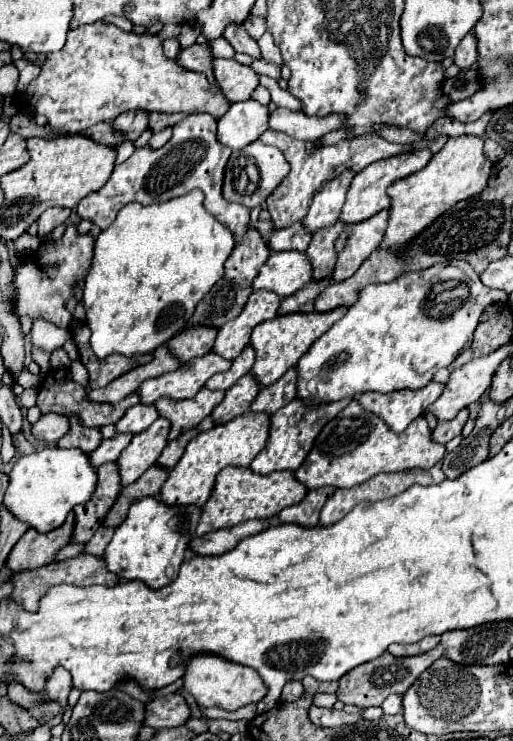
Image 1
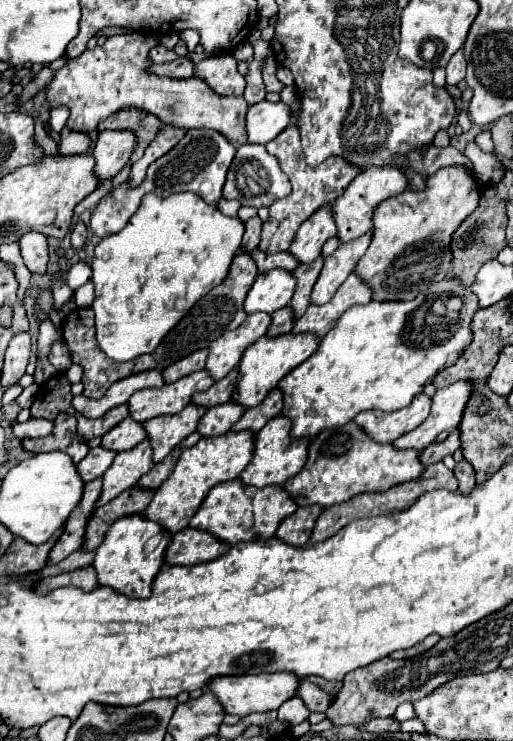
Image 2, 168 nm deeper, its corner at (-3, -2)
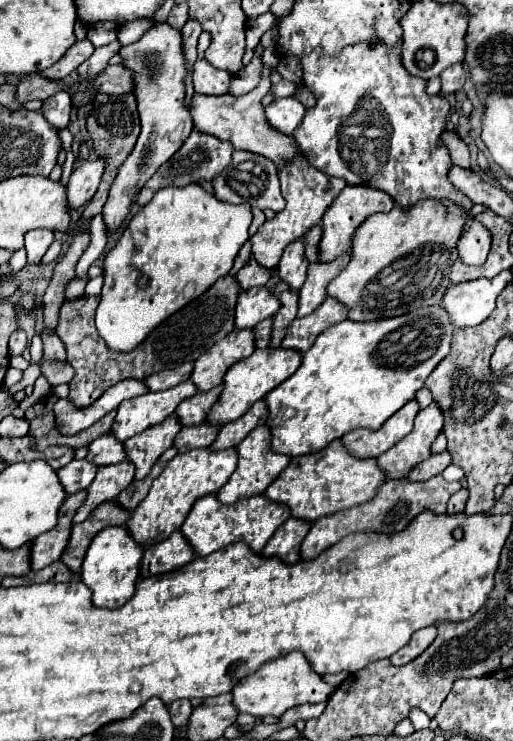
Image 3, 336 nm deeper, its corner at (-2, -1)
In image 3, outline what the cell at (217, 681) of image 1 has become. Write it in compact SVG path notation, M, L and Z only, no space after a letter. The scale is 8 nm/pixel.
M291 651L281 659L273 659L271 663L265 663L257 673L253 673L247 679L241 679L231 691L235 709L239 713L249 713L255 717L265 717L265 715L279 717L291 707L297 707L303 703L327 701L331 693L333 693L333 687L321 681L321 677L309 667L301 651Z

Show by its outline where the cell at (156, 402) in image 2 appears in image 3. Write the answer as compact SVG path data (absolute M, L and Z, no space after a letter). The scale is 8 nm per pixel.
M187 379L187 381L179 383L179 387L171 387L171 389L159 391L159 393L149 391L141 397L127 399L119 405L111 431L115 433L115 437L119 441L125 441L131 435L137 435L143 429L167 419L183 399L195 395L197 391L199 389L193 383L189 383L189 379Z

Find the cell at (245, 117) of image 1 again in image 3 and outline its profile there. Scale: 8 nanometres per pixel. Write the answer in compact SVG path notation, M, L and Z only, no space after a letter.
M283 97L283 99L273 99L265 107L265 117L283 135L291 135L293 129L301 123L305 115L305 107L295 99L295 97Z

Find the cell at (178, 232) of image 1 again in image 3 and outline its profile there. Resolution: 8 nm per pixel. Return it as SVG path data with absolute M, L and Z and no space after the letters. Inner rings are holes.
M193 183L193 185L187 185L187 187L181 187L181 189L175 189L175 187L167 187L163 191L159 191L151 203L147 203L131 221L129 225L125 227L125 231L121 233L117 245L105 255L103 259L103 291L101 291L101 301L99 301L99 307L97 307L97 313L95 313L95 323L97 323L97 331L101 335L101 339L107 343L107 347L111 351L117 351L117 353L127 353L127 351L133 351L139 343L143 343L143 339L147 339L147 335L159 327L159 323L163 323L167 317L171 317L175 311L179 311L181 307L185 307L191 299L199 297L203 291L207 291L207 287L211 287L211 283L215 283L219 277L223 277L225 273L229 273L229 269L233 267L233 259L235 255L239 253L239 249L243 247L243 243L249 239L249 229L251 225L251 207L247 205L233 205L233 203L225 203L225 201L219 201L215 199L213 195L209 195L201 185ZM193 283L193 297L185 297L183 295L183 289Z

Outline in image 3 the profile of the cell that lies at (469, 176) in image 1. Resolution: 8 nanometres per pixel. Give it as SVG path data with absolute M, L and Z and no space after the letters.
M425 199L415 207L395 205L389 213L371 215L353 235L351 261L329 283L327 293L349 307L349 319L353 321L395 317L439 303L449 287L461 227L469 215L483 209L483 205L475 203L471 211L463 211L457 203L447 203L447 199Z

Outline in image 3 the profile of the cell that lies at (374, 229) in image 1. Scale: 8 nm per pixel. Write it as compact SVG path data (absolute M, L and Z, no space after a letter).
M343 253L339 259L333 259L331 263L311 263L307 271L307 281L299 291L299 313L297 317L305 317L307 313L313 313L325 299L327 299L327 283L339 275L339 271L347 267L347 253Z

